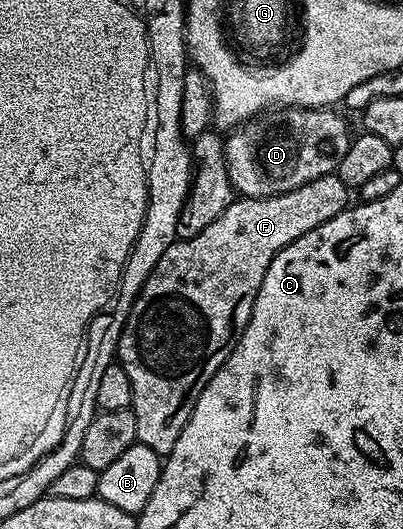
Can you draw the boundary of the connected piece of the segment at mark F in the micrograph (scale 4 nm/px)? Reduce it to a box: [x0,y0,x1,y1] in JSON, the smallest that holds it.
[115,172,351,456]

